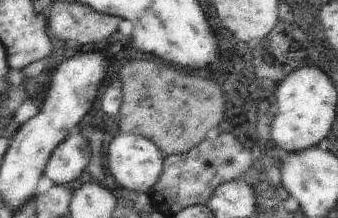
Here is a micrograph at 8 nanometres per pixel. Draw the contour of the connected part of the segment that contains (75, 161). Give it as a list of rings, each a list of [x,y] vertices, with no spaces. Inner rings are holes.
[[[81,133],[67,136],[55,149],[47,162],[45,175],[54,185],[74,182],[91,160],[91,144],[89,138]]]

